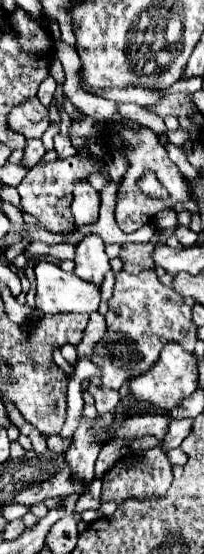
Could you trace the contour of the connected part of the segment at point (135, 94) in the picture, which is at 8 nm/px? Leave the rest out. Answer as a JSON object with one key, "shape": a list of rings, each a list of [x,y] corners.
{"shape":[[[79,70],[79,84],[85,92],[107,98],[107,100],[115,100],[115,102],[133,102],[142,107],[149,104],[155,104],[159,100],[159,90],[147,90],[147,88],[121,88],[121,90],[89,90],[83,84],[83,72]]]}

